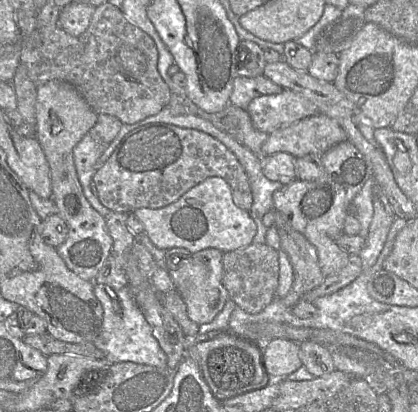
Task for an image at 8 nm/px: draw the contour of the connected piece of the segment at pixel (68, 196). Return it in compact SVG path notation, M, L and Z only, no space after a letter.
M52 80L37 87L35 137L49 165L51 199L56 205L57 214L68 226L66 240L56 249L71 271L94 282L111 254L113 240L107 230L106 218L90 205L83 193L74 164L73 150L95 125L98 115L68 82Z

